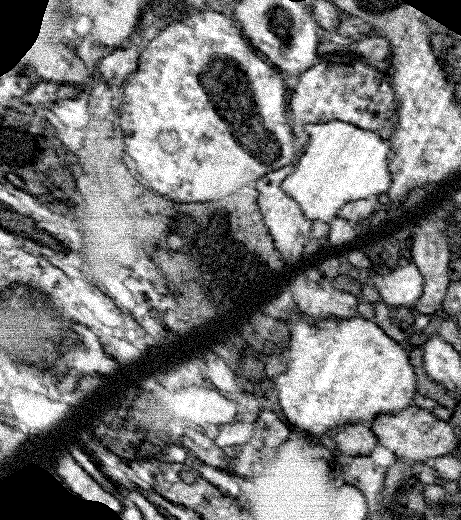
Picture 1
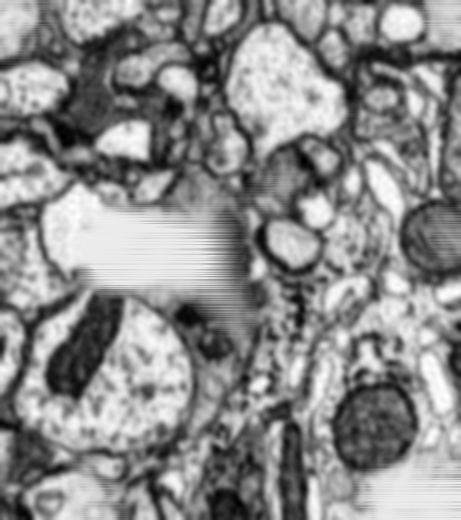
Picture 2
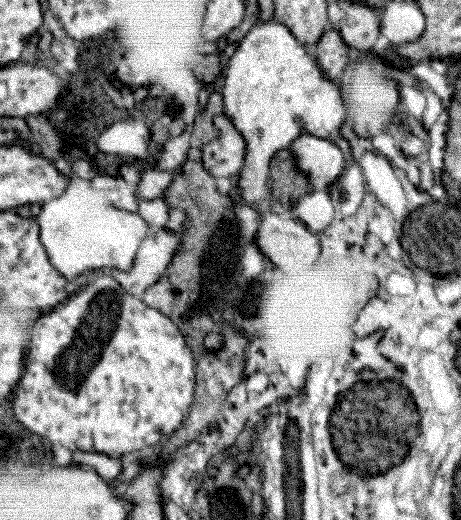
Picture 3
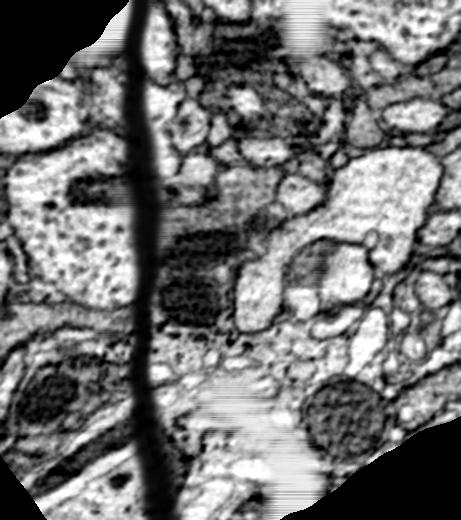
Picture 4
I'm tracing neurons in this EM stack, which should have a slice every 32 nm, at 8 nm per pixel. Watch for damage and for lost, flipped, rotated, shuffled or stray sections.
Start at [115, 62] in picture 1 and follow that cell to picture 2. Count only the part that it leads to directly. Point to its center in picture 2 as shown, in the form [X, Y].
[110, 468]

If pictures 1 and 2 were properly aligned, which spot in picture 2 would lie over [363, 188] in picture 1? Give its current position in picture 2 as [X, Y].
[92, 200]

